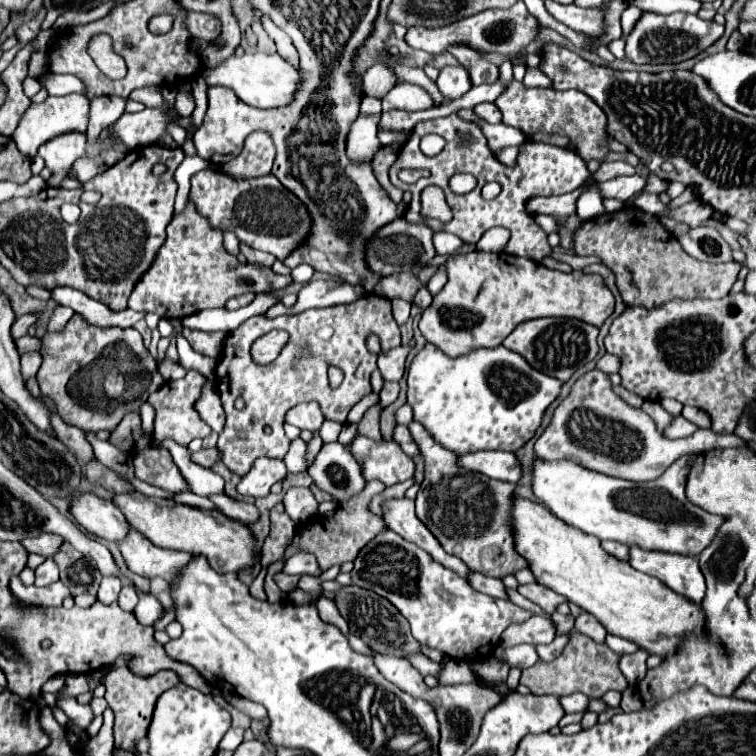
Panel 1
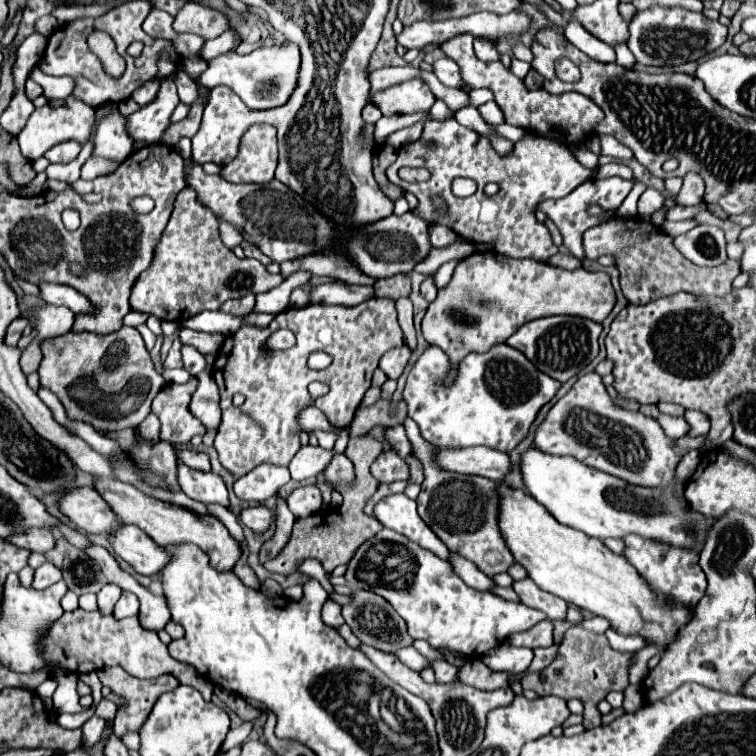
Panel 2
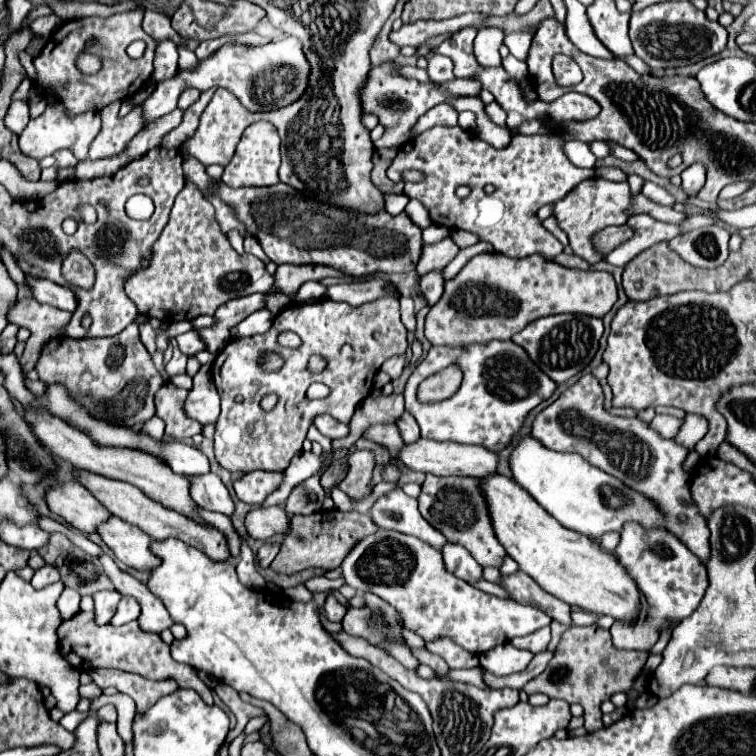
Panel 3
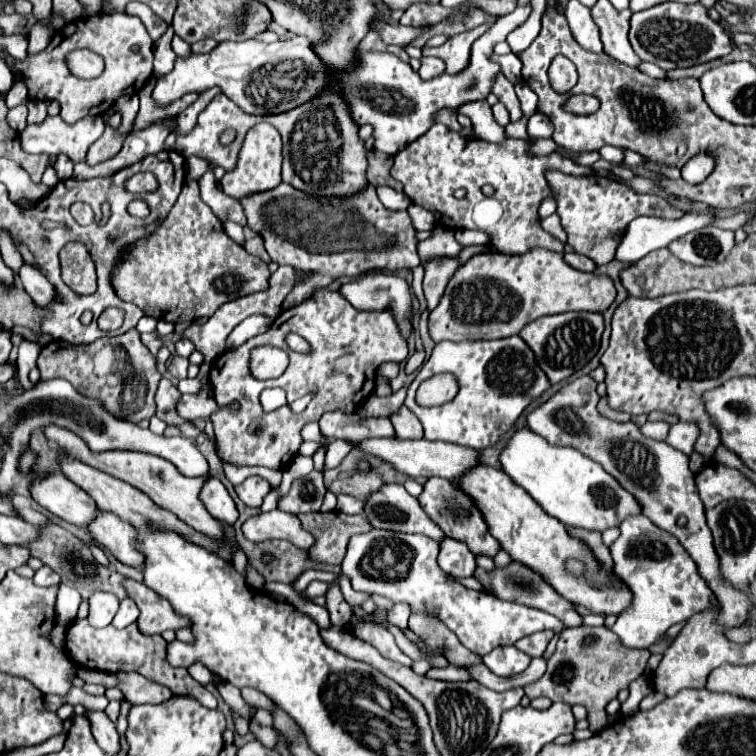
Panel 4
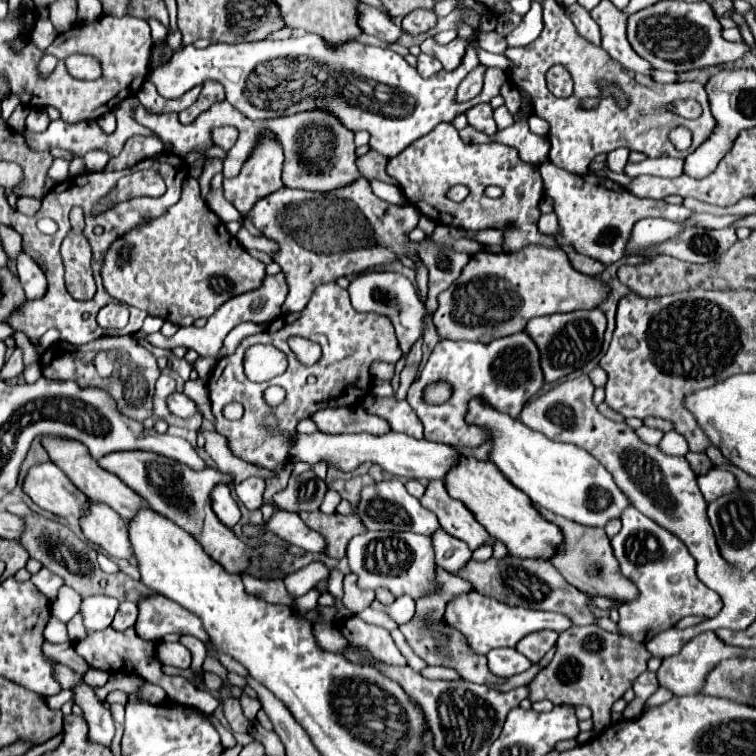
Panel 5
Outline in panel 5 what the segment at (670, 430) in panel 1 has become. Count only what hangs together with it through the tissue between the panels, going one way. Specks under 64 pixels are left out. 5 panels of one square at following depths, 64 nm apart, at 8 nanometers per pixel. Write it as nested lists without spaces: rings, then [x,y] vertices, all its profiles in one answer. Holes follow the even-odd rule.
[[[642,426],[642,428],[638,428],[636,434],[638,434],[646,444],[658,444],[658,442],[662,440],[662,436],[664,436],[662,430],[658,430],[658,428],[650,428],[650,426]]]

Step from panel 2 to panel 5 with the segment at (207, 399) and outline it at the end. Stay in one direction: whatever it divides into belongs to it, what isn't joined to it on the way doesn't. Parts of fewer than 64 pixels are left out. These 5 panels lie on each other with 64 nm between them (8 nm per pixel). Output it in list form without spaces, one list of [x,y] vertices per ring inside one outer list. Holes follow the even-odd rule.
[[[174,392],[170,398],[168,398],[168,408],[172,410],[174,416],[182,416],[182,418],[188,418],[192,414],[198,412],[198,406],[194,400],[190,400],[186,394],[182,392]]]

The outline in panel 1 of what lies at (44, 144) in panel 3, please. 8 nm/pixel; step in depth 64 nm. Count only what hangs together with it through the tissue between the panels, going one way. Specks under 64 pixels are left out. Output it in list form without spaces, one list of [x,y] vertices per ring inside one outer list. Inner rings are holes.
[[[68,94],[68,96],[48,96],[44,102],[40,104],[30,104],[28,110],[22,114],[12,140],[16,142],[16,146],[20,148],[20,152],[24,152],[24,156],[34,158],[36,150],[40,144],[44,144],[44,140],[50,140],[52,136],[76,130],[85,132],[88,126],[88,114],[90,111],[90,102],[85,96],[80,94]]]

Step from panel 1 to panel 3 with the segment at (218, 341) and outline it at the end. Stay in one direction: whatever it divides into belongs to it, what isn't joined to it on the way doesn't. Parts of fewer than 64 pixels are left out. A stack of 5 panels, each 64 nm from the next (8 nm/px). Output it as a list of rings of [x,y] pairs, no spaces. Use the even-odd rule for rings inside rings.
[[[193,329],[184,334],[180,334],[176,340],[178,340],[178,348],[180,348],[186,356],[196,354],[196,352],[200,352],[200,350],[206,350],[206,344],[204,344],[202,336]]]

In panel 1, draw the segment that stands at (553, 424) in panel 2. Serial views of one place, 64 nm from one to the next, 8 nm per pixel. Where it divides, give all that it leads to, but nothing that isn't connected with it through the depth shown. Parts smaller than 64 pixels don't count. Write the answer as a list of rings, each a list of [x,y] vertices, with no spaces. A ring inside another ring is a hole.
[[[594,368],[574,382],[568,398],[556,408],[550,426],[536,440],[534,452],[546,462],[572,460],[606,476],[644,482],[660,476],[680,456],[734,446],[744,446],[744,440],[734,434],[718,434],[712,428],[700,428],[680,440],[666,438],[656,432],[654,420],[642,408],[634,408],[614,394],[608,374]]]

